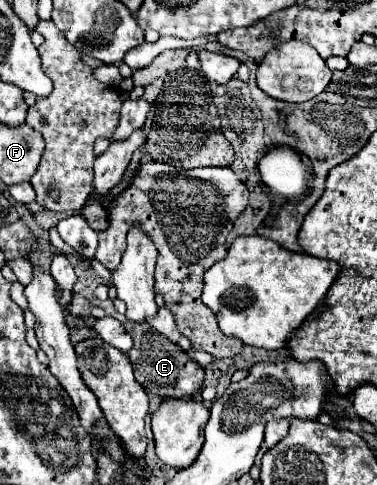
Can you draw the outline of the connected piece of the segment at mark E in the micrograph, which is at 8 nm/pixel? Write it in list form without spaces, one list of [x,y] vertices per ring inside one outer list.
[[[124,323],[126,331],[134,339],[134,347],[130,349],[128,357],[134,365],[134,377],[144,385],[146,391],[160,395],[162,399],[190,399],[196,391],[200,391],[204,369],[200,369],[178,345],[172,345],[166,337],[160,337],[156,329],[152,329],[148,323]]]

